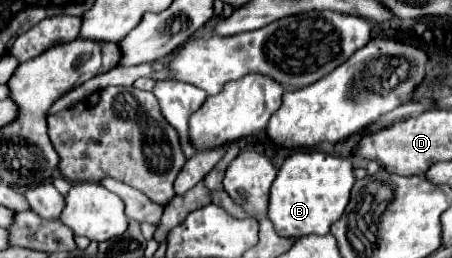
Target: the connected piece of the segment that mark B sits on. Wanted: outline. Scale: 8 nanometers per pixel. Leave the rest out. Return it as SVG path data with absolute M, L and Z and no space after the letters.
M296 151L282 163L268 199L268 219L282 237L302 237L302 235L326 235L332 223L344 213L350 189L354 185L352 163L344 157L334 157L328 153L304 153Z

